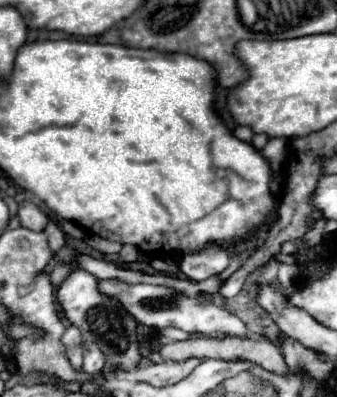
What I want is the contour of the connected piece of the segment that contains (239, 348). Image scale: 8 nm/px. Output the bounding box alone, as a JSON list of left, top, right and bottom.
[160,336,288,374]

